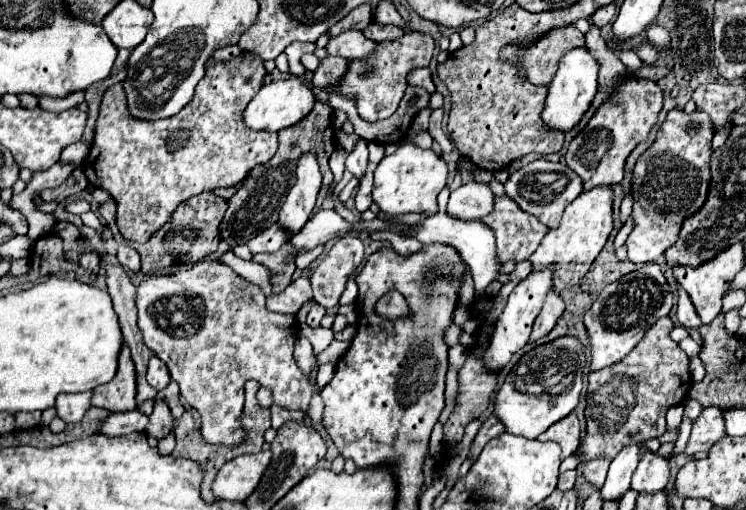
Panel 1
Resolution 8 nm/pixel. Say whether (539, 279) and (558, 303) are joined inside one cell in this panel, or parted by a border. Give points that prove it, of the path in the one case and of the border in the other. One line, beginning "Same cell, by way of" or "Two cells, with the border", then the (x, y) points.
Two cells, with the border (530, 342), (529, 339), (534, 322), (544, 307), (545, 297), (553, 289)

